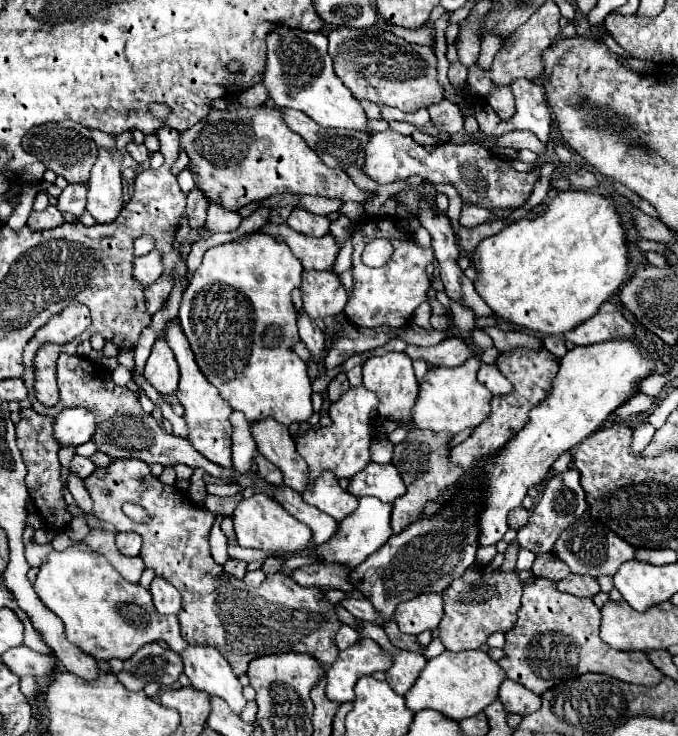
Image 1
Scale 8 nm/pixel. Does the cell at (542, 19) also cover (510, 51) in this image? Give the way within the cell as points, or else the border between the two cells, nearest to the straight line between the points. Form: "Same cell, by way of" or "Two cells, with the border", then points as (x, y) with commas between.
Same cell, by way of (527, 35)

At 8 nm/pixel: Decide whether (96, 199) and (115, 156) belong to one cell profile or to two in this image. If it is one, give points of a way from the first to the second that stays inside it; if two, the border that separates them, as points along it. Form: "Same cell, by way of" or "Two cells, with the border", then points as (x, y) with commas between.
Same cell, by way of (112, 169)

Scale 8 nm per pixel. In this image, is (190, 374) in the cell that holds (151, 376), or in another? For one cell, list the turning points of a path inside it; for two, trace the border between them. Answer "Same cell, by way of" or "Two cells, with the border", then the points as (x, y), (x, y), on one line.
Two cells, with the border (165, 339), (167, 341), (167, 344), (170, 346), (170, 349), (173, 350), (173, 352), (175, 353), (175, 358), (180, 372), (178, 390), (176, 395)

